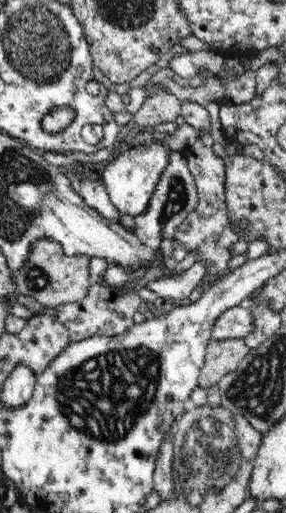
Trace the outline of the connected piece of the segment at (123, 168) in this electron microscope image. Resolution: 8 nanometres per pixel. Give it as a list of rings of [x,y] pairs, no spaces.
[[[168,122],[157,125],[153,129],[153,139],[148,144],[139,144],[131,146],[129,149],[120,151],[114,160],[97,175],[106,187],[110,201],[118,209],[118,212],[130,214],[130,216],[138,216],[152,198],[152,193],[156,188],[156,184],[160,182],[160,174],[164,172],[164,168],[168,166],[168,152],[170,147],[163,142],[164,134],[167,136],[174,135],[178,129],[176,122]]]

